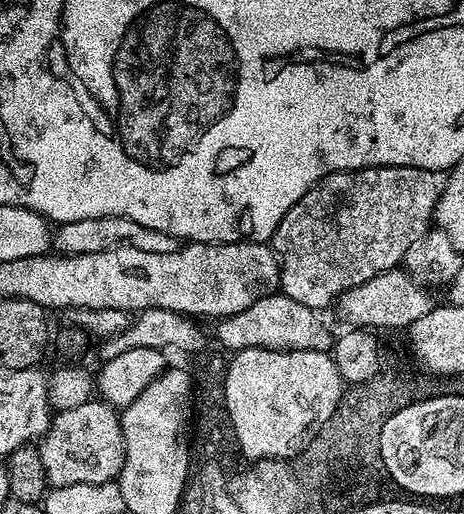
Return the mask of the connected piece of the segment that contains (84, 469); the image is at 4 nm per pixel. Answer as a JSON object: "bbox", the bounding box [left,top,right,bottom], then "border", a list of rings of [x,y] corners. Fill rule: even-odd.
{"bbox":[37,399,123,489],"border":[[[92,399],[81,403],[81,407],[56,412],[37,445],[48,486],[60,489],[81,483],[100,485],[115,481],[123,466],[123,432],[119,419],[115,406],[102,399]]]}

